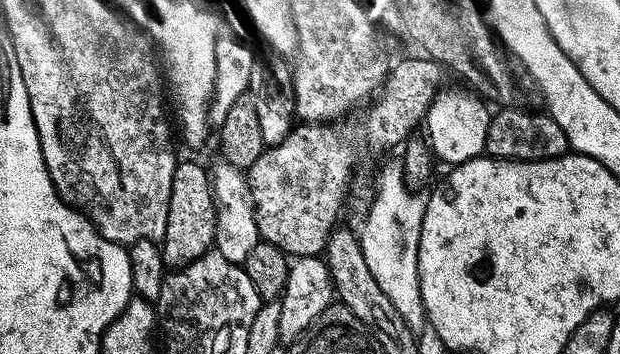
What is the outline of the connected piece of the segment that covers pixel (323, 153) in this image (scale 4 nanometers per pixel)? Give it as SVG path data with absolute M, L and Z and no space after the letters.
M420 58L401 59L388 68L384 84L360 112L361 119L346 127L298 122L283 141L266 146L259 161L248 167L249 201L258 236L264 242L279 245L290 257L320 256L324 252L361 155L357 147L366 143L373 151L400 148L422 126L431 101L442 90L446 68L434 59Z

